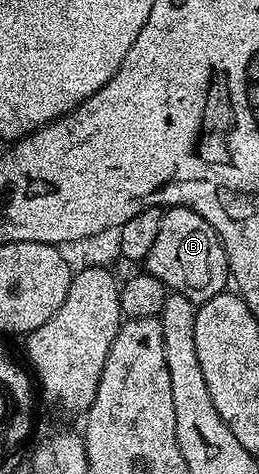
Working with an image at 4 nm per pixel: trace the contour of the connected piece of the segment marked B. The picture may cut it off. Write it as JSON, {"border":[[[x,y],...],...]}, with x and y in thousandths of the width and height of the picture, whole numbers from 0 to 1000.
{"border":[[[656,437],[633,445],[610,508],[564,549],[568,578],[610,584],[653,616],[718,627],[761,643],[811,635],[888,597],[880,536],[842,492],[764,449],[726,437]]]}

